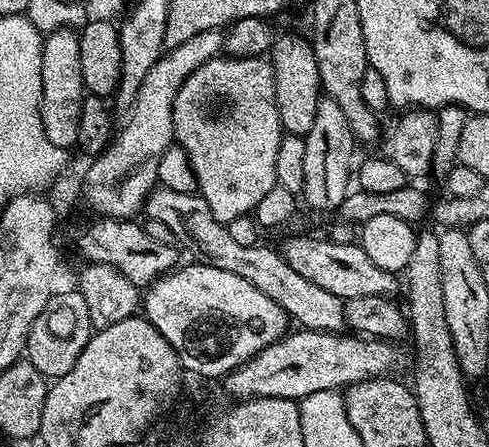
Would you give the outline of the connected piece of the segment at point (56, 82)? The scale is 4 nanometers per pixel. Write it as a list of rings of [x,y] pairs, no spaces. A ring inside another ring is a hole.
[[[63,27],[45,33],[42,42],[42,121],[44,132],[54,146],[70,150],[78,143],[80,134],[80,110],[88,95],[84,86],[84,73],[80,70],[80,42],[73,27]]]

